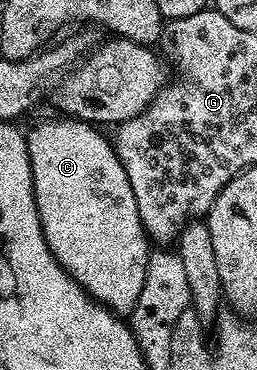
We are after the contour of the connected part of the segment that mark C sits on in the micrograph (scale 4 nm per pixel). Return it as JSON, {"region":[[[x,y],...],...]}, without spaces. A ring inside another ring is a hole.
{"region":[[[59,118],[63,120],[47,120],[44,124],[36,126],[32,132],[26,133],[27,149],[29,150],[29,162],[33,170],[33,194],[37,202],[37,214],[41,218],[41,230],[45,234],[45,242],[57,258],[57,262],[78,282],[84,290],[89,293],[93,300],[111,309],[116,314],[130,314],[134,310],[138,295],[141,294],[141,288],[145,285],[145,276],[147,270],[147,260],[150,258],[152,249],[147,248],[149,237],[143,231],[141,214],[137,210],[137,198],[133,194],[133,186],[129,186],[129,178],[125,174],[125,166],[121,166],[119,155],[115,152],[114,143],[102,136],[100,129],[93,124],[86,124],[83,120],[74,118]]]}

